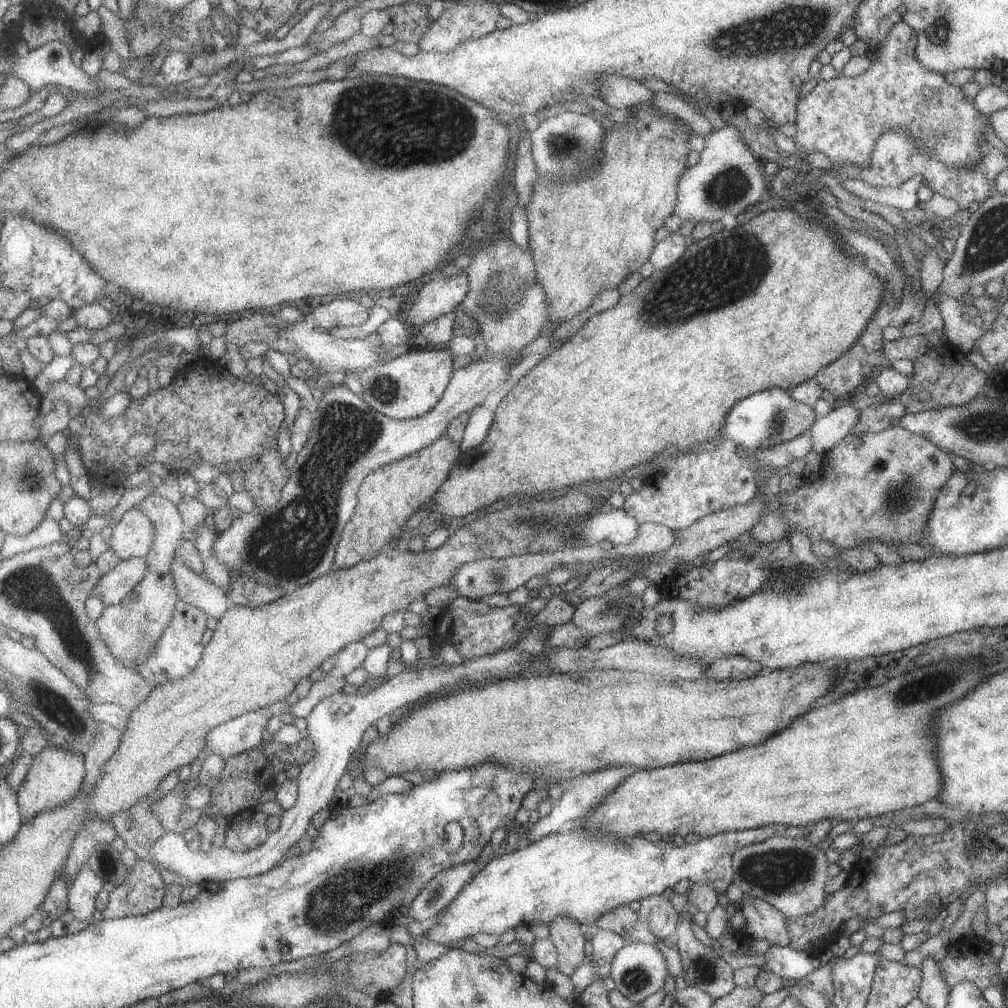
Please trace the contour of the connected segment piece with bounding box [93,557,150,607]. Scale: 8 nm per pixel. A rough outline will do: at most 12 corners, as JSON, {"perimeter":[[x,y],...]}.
{"perimeter":[[147,558],[123,559],[93,594],[119,605],[146,578]]}

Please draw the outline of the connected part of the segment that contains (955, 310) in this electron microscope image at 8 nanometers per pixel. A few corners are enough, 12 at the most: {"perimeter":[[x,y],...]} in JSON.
{"perimeter":[[935,293],[946,342],[967,355],[984,329],[964,319],[963,302]]}

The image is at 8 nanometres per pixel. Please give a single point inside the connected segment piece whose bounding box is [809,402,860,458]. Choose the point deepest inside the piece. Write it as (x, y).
(826, 431)

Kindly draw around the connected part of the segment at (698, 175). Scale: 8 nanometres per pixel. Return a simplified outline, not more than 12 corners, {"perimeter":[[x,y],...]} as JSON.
{"perimeter":[[740,130],[703,137],[680,176],[673,214],[721,221],[748,212],[768,188]]}

